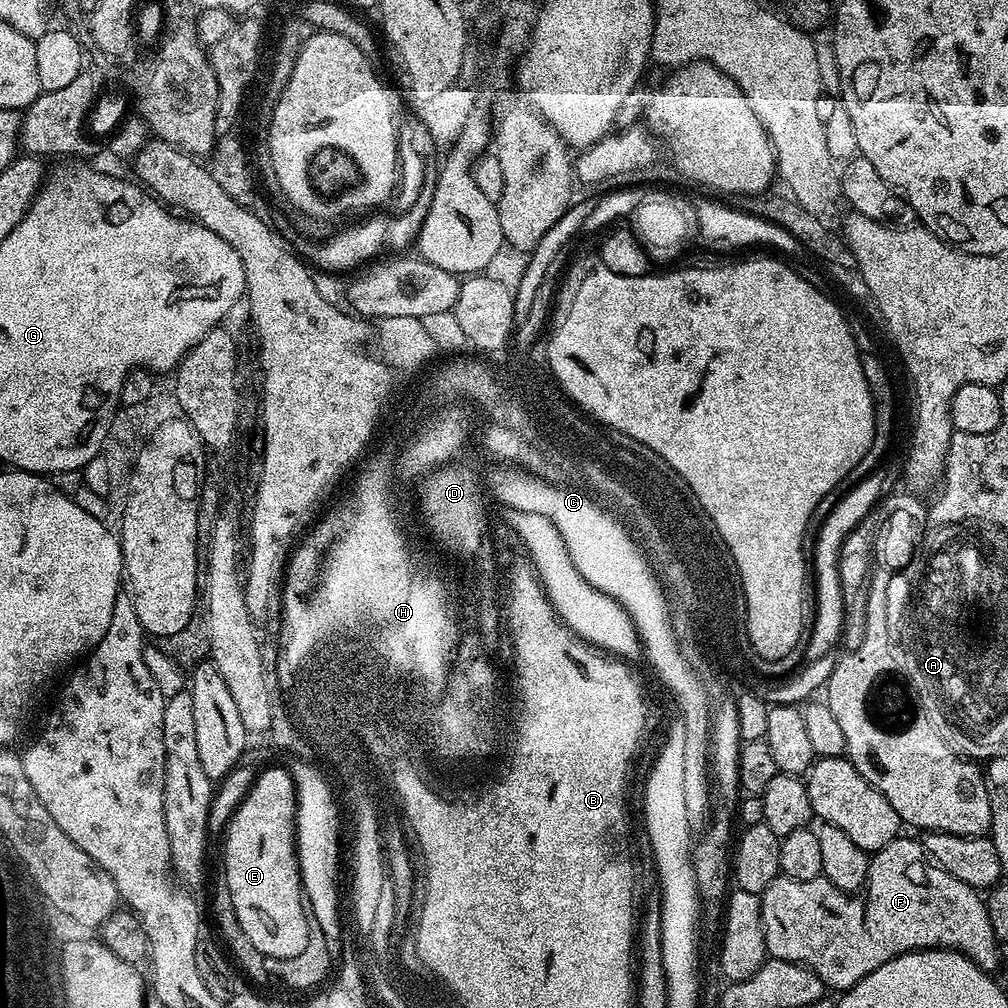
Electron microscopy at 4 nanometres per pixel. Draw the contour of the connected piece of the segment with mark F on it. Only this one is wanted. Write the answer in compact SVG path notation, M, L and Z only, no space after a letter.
M901 834L896 839L890 841L885 848L879 848L878 851L871 853L868 862L868 877L864 882L862 894L849 894L840 888L834 887L830 881L825 880L823 875L813 880L795 880L786 875L778 875L770 882L770 886L766 886L764 892L759 893L760 913L762 914L762 930L764 931L764 947L767 955L774 960L785 960L786 962L794 962L801 964L802 967L808 968L814 974L818 974L818 978L822 978L825 989L847 990L853 988L858 982L862 982L862 978L866 978L866 974L870 974L874 970L878 970L878 966L882 966L886 962L890 962L894 958L898 958L907 952L915 952L917 950L935 950L937 948L949 948L952 952L960 952L963 956L969 956L972 961L989 974L995 973L996 967L1000 964L1000 948L1001 941L996 939L994 930L988 921L988 906L985 897L981 895L977 889L972 888L966 882L958 882L958 878L954 878L954 874L946 874L946 870L942 870L938 865L932 863L928 859L927 852L924 851L923 843L919 839L911 840L907 834Z

